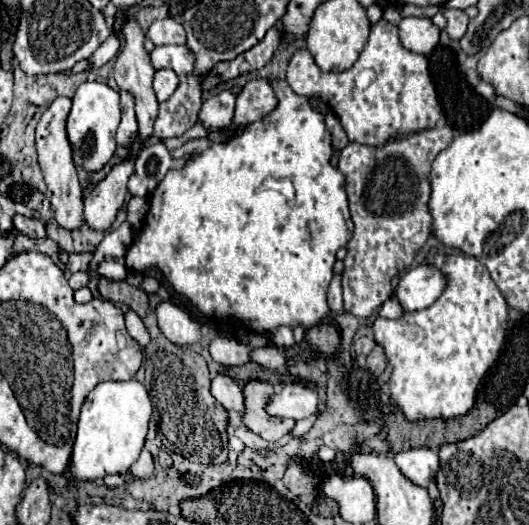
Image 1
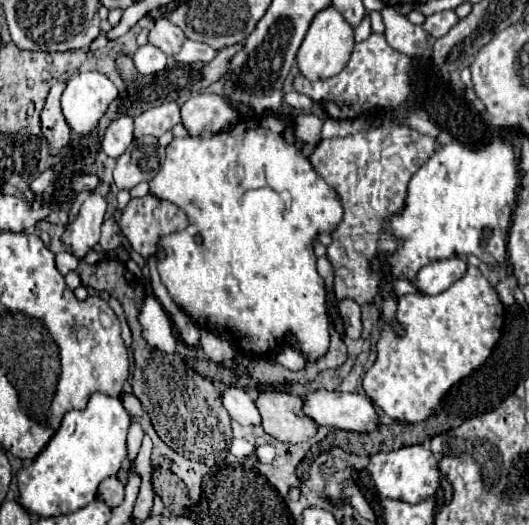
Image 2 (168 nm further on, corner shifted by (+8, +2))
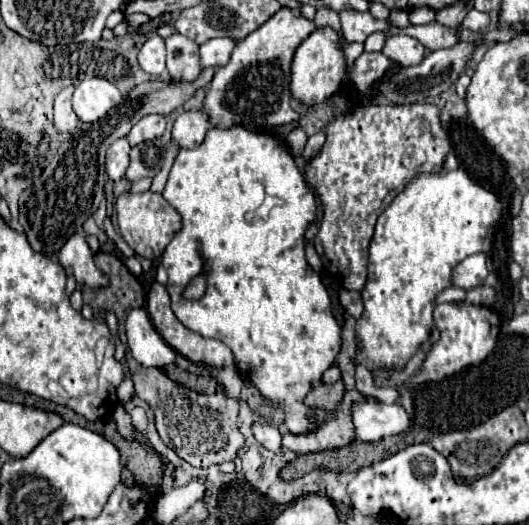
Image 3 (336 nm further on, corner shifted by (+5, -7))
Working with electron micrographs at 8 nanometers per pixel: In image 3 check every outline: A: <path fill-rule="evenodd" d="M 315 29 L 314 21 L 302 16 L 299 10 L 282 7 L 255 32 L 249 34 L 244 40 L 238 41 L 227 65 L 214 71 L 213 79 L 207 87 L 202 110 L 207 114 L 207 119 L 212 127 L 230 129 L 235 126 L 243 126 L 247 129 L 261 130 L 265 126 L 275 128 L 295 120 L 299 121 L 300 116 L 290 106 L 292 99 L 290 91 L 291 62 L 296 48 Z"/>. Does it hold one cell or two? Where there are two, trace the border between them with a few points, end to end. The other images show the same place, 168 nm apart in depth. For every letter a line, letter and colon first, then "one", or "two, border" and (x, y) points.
A: one

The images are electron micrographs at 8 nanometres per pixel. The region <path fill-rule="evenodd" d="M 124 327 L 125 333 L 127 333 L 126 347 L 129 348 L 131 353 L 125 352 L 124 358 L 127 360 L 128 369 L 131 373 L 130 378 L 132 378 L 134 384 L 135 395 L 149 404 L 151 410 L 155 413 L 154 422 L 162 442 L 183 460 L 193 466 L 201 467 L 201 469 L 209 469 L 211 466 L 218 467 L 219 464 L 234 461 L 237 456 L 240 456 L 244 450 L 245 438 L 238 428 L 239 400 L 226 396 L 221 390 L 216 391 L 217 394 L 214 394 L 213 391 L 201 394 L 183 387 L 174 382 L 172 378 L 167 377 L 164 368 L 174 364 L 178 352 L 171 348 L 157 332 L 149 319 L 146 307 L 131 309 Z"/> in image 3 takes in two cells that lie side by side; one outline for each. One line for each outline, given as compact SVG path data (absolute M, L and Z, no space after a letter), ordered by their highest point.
M135 307L125 322L126 347L139 364L164 369L174 364L178 352L171 348L149 319L146 307Z
M125 352L135 395L149 404L155 413L157 432L164 444L179 457L201 469L218 467L234 461L244 450L245 438L238 428L239 400L226 396L221 390L201 394L183 387L167 377L164 369L145 367L129 352Z

